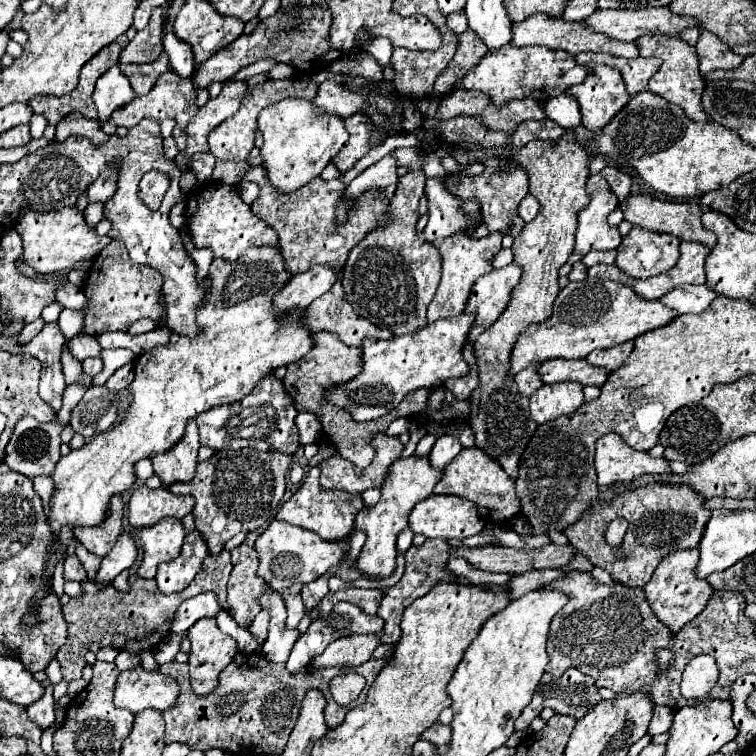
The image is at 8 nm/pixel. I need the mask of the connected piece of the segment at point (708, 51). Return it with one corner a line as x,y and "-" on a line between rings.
706,29
700,35
696,53
698,53
702,75
706,75
714,69
736,69
744,61
744,57
732,53
730,47
726,47
726,43
722,43
714,33
710,33

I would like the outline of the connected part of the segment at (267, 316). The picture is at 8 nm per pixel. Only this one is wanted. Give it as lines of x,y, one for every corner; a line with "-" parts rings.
252,247
234,263
214,257
208,277
212,281
212,289
206,295
204,307
198,311
198,325
202,327
202,333
192,339
172,333
168,347
158,347
136,357
136,377
130,385
134,401
124,421
96,435
90,443
84,443
82,449
72,449
56,463
52,475
54,493
48,513
54,543
48,547
46,575
42,577
44,589
34,595
32,605
38,605
38,599
42,599
46,589
52,585
54,567
60,561
60,529
64,525
74,529
96,527
102,523
108,517
112,495
120,495
134,485
134,465
140,459
154,457
174,447
182,439
188,419
198,417
214,405
244,399
268,373
302,359
314,347
312,331
302,323
302,311
278,313
274,309
274,295
292,277
284,267
284,259
278,249

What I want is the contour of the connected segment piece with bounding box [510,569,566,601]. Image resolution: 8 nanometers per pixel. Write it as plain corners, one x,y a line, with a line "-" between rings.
542,569
542,571
528,571
524,575
516,575
512,581
510,581
510,587
514,591
510,591
510,601
514,599
520,599
522,595
526,595
528,591
532,589
540,589
542,585
548,585
560,577
564,577
566,573
562,569

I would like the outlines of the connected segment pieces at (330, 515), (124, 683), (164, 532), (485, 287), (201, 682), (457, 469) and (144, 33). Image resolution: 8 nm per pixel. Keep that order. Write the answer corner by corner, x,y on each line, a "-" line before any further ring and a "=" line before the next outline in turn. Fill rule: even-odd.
312,467
302,483
302,487
278,509
276,517
280,521
286,521
290,525
308,529
318,533
324,541
342,541
348,539
352,529
354,529
354,519
358,515
358,511
362,509
362,497
354,495
354,493
346,493
346,491
326,491
320,487
320,469
=
136,667
120,673
114,691
114,705
132,713
140,713
144,709
166,711
176,705
178,691
180,685
174,677
=
166,517
154,527
138,529
138,537
142,539
142,547
146,551
144,561
138,569
138,575
144,579
152,579
160,563
172,561
178,557
186,531
182,527
182,521
=
512,263
502,269
494,269
488,275
482,275
470,293
466,313
476,315
476,325
492,325
506,305
510,303
512,289
518,285
522,269
=
214,617
200,619
188,631
192,641
190,649
190,683
196,695
210,695
218,685
222,669
236,655
236,641
222,633
=
462,449
450,465
444,467
442,479
436,483
434,493
440,495
458,495
472,501
478,507
480,517
488,519
494,511
498,511
498,523
506,523
520,511
520,501
514,491
514,481
504,473
504,469
492,461
482,449
=
164,7
152,11
150,23
120,51
120,63
150,63
164,51
162,47
162,17

